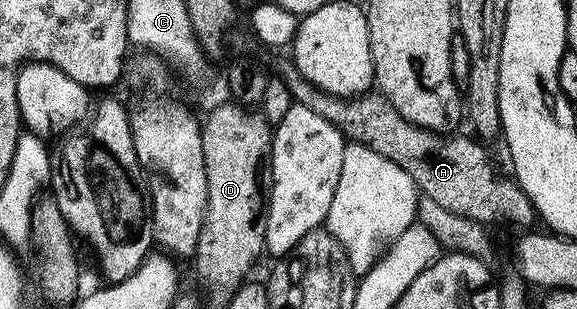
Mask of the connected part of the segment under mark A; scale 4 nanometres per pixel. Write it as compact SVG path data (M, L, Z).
M289 57L277 62L275 75L284 82L295 103L311 110L314 114L319 114L326 121L332 122L340 129L343 137L351 143L362 144L374 150L380 156L396 163L409 174L417 189L423 195L434 200L442 208L483 224L490 224L490 222L496 222L501 218L504 222L526 226L533 219L535 220L534 204L531 203L526 192L513 179L507 178L507 180L504 180L500 178L494 180L494 168L487 152L480 146L482 144L479 141L476 141L476 143L466 136L442 136L446 134L421 128L408 122L377 90L371 90L355 97L339 97L322 92L314 84L303 78L299 73L299 68Z

